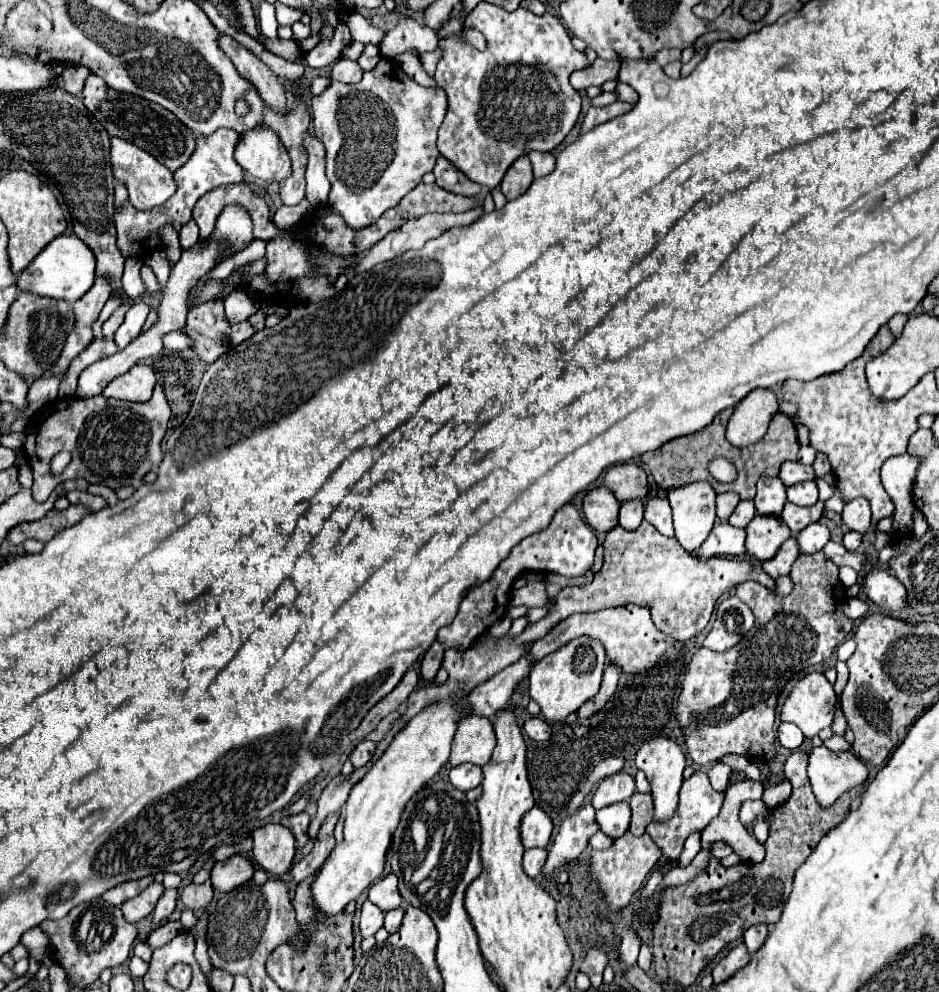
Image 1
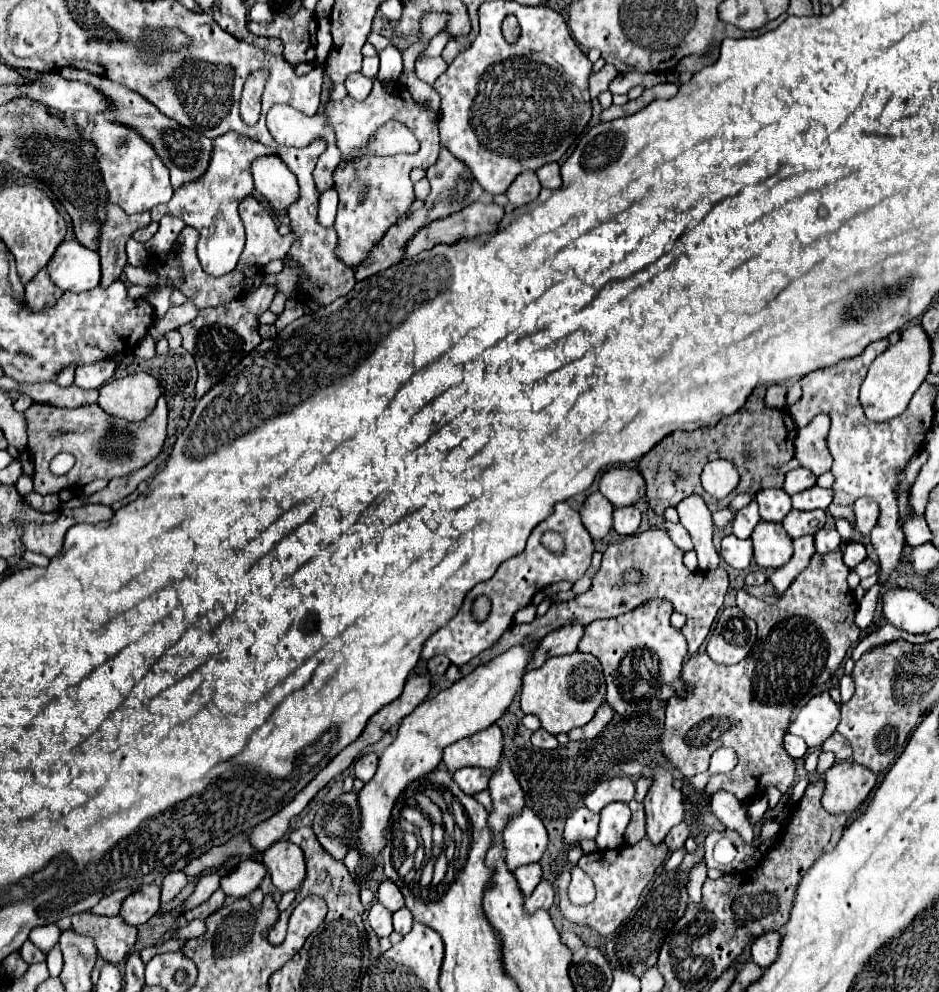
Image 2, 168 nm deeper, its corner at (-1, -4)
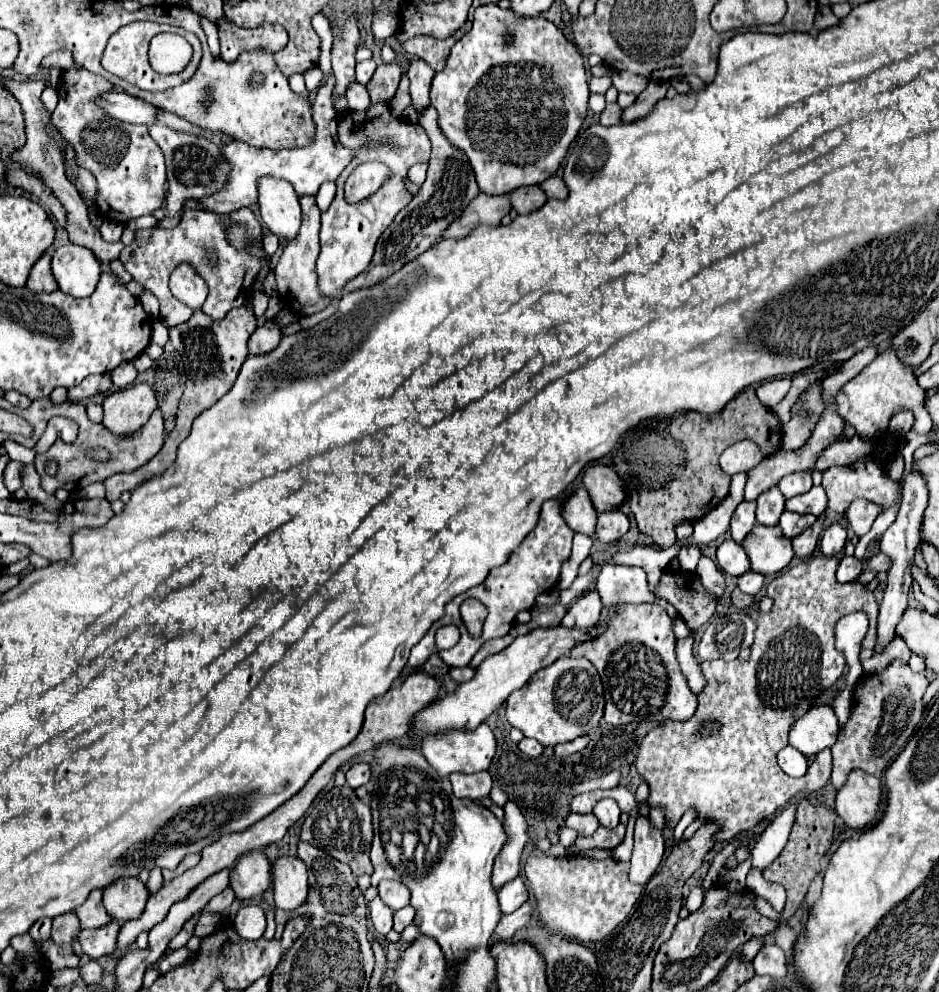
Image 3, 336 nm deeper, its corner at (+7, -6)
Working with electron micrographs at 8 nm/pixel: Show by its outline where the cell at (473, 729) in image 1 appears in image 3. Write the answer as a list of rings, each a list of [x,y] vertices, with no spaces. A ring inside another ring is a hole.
[[[483,722],[475,730],[445,730],[441,734],[429,734],[421,740],[421,752],[427,762],[439,772],[439,776],[449,776],[453,772],[473,774],[479,770],[487,770],[491,758],[495,756],[495,736],[491,728]]]

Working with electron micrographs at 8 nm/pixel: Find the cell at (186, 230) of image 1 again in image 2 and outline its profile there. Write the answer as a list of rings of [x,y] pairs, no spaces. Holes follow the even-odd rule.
[[[171,286],[152,289],[146,300],[154,309],[154,314],[158,318],[163,318],[171,307],[170,296],[176,290]]]

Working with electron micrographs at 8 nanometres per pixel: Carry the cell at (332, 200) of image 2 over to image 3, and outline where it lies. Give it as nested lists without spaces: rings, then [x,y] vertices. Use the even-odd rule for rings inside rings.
[[[324,182],[317,194],[315,195],[315,200],[319,210],[325,212],[329,208],[329,204],[333,201],[336,193],[336,184],[335,182]]]

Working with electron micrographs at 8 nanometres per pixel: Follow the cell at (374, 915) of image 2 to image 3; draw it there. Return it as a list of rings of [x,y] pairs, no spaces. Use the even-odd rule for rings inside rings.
[[[375,896],[369,902],[369,914],[371,914],[375,930],[381,936],[385,936],[393,928],[393,910],[387,908],[387,904],[383,904],[383,900],[379,900],[379,896]]]

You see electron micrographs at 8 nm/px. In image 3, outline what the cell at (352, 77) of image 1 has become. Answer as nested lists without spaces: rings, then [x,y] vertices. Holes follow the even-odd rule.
[[[353,82],[349,88],[347,88],[347,94],[345,94],[347,102],[349,102],[349,110],[351,112],[363,112],[369,108],[371,100],[369,100],[369,92],[363,84],[357,84]]]

